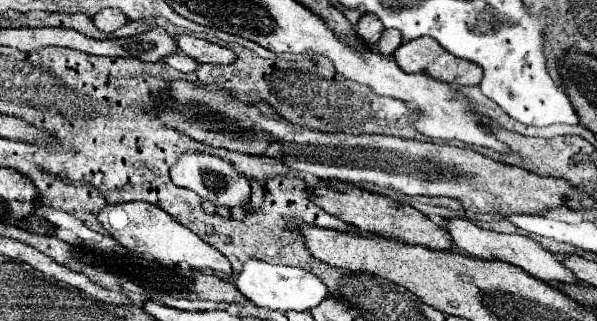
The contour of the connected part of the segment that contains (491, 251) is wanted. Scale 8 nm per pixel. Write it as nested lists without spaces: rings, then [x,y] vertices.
[[[449,217],[445,221],[445,231],[451,235],[453,239],[453,249],[467,253],[467,255],[479,255],[481,259],[499,259],[505,263],[513,263],[515,267],[521,267],[523,271],[527,271],[529,275],[547,281],[547,283],[577,283],[575,275],[571,271],[567,271],[567,267],[563,267],[561,261],[555,259],[553,253],[549,253],[547,249],[543,249],[535,239],[527,237],[527,235],[507,235],[507,233],[495,233],[495,231],[485,231],[477,225],[473,225],[467,219],[461,217]]]

